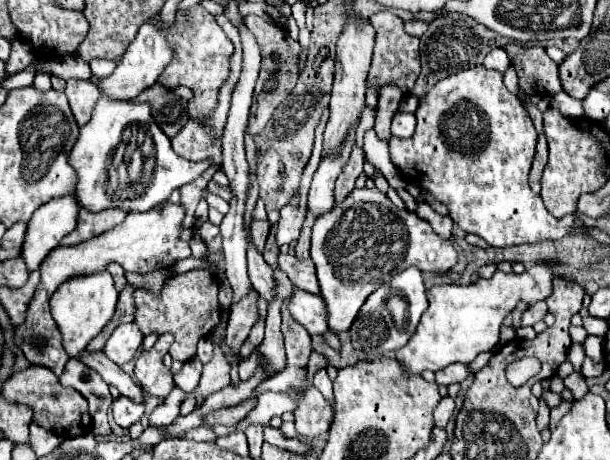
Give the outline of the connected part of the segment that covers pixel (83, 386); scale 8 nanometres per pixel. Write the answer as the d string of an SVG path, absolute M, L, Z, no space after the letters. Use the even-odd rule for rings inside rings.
M70 359L66 363L64 373L60 375L60 383L64 387L74 387L88 399L90 415L92 415L92 433L94 435L110 435L106 411L114 399L110 395L108 383L96 371L90 371L90 367L86 367L78 359Z

